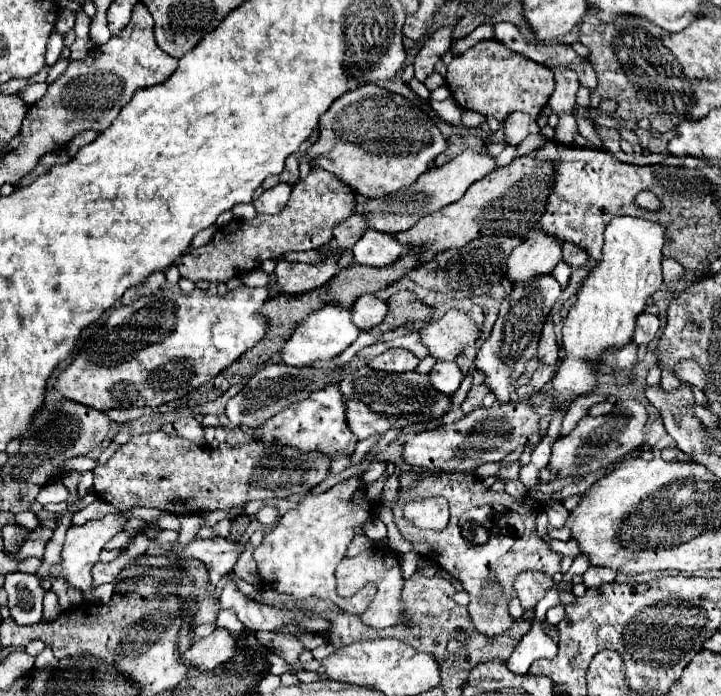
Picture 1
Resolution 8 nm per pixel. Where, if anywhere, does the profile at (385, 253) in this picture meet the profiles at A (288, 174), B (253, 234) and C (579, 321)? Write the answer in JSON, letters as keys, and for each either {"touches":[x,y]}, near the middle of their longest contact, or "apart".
{"A":"apart","B":"apart","C":"apart"}

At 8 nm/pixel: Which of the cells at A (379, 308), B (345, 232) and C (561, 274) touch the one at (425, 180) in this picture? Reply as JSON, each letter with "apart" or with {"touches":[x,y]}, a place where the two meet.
{"A":"apart","B":{"touches":[364,218]},"C":"apart"}

